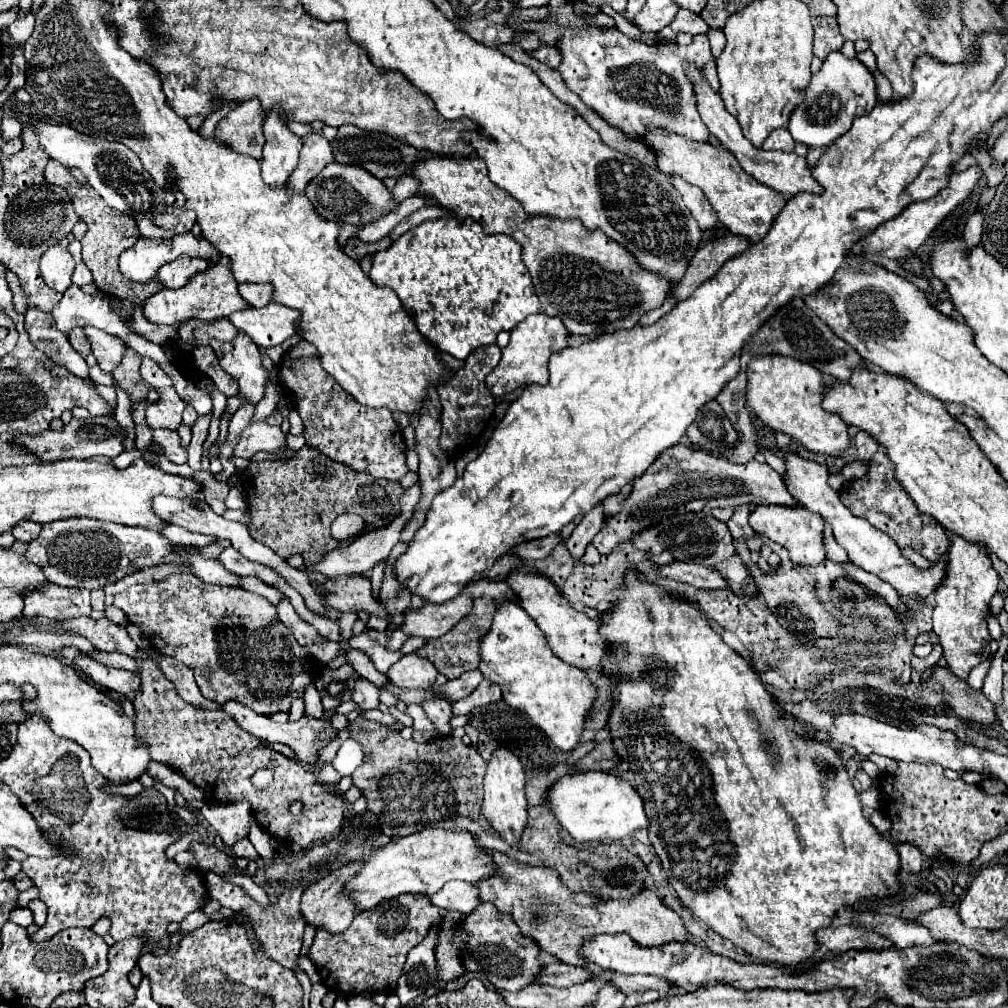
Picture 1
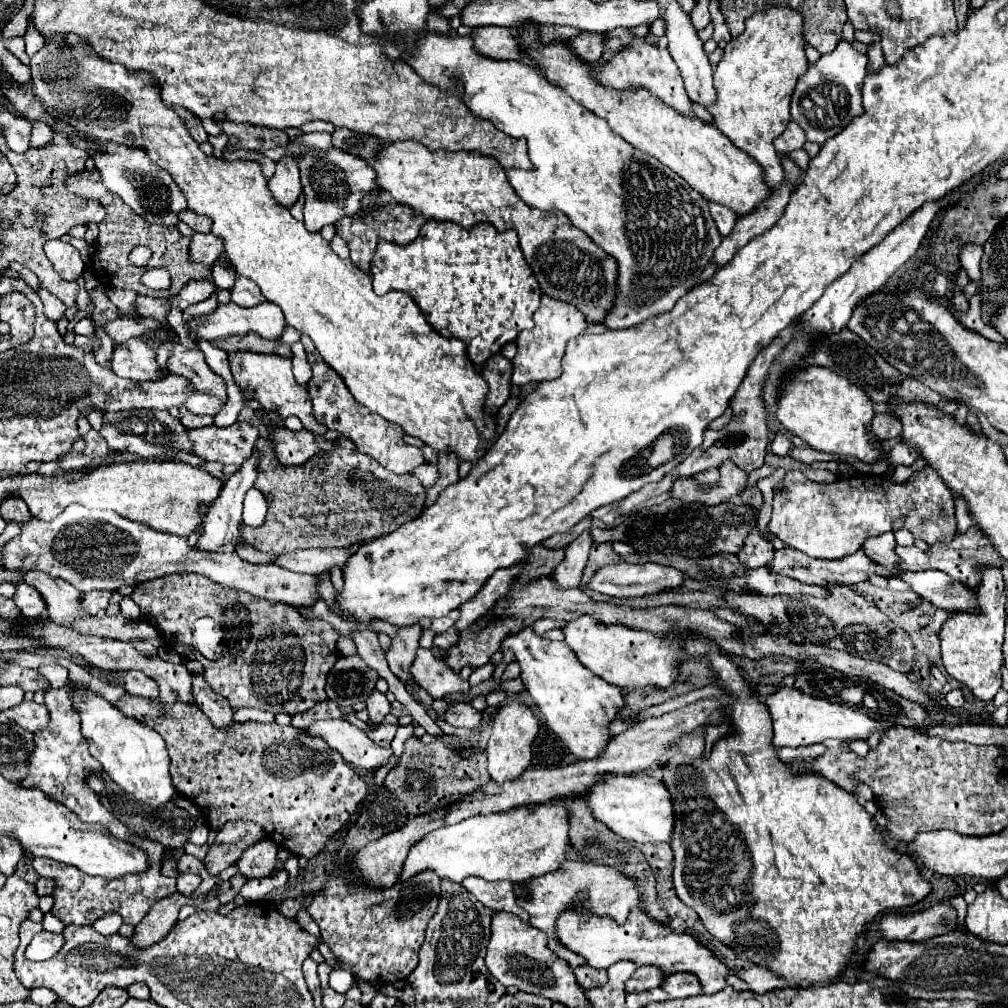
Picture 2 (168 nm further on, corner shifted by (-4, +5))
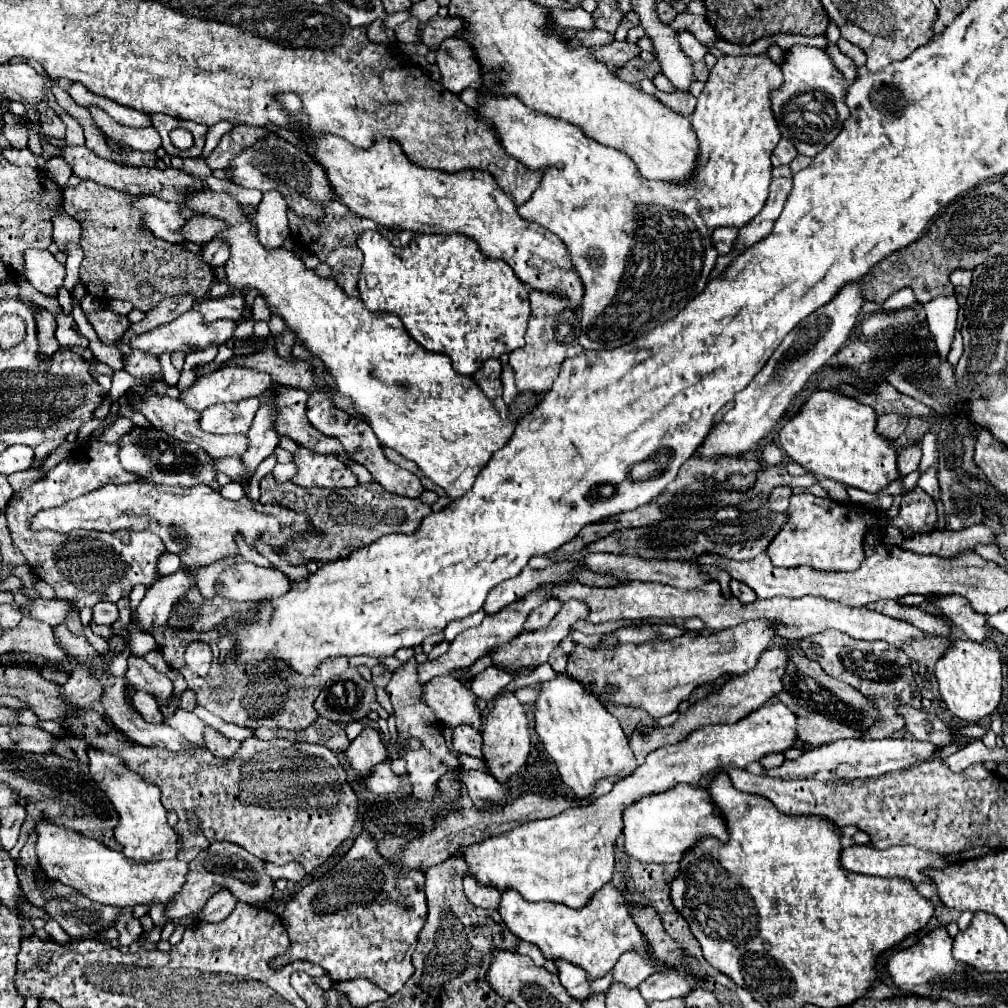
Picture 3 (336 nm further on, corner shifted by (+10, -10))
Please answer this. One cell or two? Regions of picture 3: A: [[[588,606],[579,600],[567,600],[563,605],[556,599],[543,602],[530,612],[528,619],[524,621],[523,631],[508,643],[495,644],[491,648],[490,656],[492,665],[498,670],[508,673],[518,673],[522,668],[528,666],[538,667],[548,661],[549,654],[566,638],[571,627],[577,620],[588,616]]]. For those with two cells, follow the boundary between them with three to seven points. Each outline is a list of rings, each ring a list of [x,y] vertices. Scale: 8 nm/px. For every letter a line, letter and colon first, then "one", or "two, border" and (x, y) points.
A: two, border (562, 605), (545, 627), (533, 631), (523, 631)

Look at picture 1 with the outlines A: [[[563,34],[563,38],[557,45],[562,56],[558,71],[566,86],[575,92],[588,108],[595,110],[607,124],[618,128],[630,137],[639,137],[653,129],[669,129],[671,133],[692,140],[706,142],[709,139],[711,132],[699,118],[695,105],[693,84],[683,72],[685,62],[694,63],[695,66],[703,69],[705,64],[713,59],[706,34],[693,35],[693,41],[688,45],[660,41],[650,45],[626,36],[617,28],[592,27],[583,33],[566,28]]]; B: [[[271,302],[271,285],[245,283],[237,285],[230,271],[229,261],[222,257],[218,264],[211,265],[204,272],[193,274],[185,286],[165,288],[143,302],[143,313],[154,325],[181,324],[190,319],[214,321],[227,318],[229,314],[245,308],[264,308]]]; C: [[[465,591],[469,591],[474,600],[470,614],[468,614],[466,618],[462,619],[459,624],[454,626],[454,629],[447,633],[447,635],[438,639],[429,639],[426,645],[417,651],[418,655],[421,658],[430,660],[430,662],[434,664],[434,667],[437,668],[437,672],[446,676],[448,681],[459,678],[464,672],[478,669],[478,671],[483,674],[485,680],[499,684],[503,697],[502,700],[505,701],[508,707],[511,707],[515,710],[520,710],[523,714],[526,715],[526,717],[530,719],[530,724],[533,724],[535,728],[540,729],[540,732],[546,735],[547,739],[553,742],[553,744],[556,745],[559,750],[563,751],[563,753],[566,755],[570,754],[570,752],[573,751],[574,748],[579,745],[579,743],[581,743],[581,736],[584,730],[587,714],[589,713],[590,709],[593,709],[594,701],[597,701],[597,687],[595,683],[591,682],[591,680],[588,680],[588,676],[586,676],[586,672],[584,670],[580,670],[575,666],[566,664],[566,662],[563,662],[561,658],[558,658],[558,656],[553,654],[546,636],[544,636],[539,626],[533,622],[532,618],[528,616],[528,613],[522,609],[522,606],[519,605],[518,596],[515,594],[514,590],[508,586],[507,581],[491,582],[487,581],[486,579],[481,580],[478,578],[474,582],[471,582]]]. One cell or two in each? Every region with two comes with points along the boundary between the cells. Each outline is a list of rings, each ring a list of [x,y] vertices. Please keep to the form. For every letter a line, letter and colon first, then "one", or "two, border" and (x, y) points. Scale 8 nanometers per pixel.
A: one
B: two, border (237, 285), (238, 293), (251, 307)
C: two, border (518, 603), (506, 601), (495, 611), (489, 630), (479, 641), (480, 658), (478, 668)

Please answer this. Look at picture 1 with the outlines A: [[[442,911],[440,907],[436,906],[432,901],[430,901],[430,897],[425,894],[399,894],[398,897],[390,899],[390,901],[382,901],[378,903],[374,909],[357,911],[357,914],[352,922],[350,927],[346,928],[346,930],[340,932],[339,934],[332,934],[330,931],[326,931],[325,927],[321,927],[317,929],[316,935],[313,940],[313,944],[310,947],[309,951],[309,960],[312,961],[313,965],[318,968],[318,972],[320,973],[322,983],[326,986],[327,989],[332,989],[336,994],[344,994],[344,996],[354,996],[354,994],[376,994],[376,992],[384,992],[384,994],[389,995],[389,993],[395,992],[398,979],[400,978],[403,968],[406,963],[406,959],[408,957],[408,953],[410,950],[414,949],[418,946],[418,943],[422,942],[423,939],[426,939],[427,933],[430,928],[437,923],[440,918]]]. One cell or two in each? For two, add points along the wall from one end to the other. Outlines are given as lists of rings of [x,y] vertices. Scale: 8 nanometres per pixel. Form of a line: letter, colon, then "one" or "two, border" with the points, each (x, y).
A: one

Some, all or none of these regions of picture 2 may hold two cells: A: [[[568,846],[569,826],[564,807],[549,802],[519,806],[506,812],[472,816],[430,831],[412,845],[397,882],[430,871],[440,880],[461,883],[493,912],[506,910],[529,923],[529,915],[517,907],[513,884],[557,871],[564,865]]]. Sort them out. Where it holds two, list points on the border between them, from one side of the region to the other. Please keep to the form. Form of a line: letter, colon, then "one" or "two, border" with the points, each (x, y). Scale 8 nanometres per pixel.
A: two, border (460, 882), (466, 876), (471, 875), (490, 881), (504, 879), (512, 884)

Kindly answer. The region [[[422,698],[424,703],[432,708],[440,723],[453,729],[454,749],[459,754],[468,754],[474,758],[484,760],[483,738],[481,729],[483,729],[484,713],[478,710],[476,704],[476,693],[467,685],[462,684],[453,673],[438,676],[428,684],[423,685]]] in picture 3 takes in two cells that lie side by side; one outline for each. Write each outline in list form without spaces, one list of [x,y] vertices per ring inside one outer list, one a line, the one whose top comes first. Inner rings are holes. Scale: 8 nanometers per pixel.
[[[453,673],[438,676],[423,685],[422,698],[440,723],[450,728],[468,725],[483,729],[484,713],[478,710],[476,693],[462,684]]]
[[[460,725],[453,728],[453,740],[453,750],[459,754],[468,754],[468,756],[485,761],[481,731],[475,730],[472,726]]]

